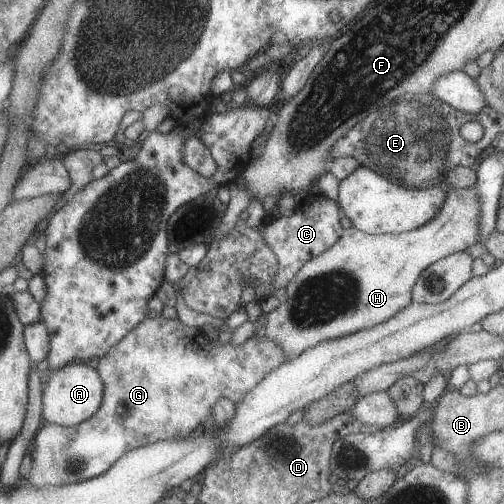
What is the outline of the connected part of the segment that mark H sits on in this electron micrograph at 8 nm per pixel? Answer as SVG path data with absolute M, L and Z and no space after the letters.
M474 186L469 189L459 189L458 191L449 190L446 194L444 204L441 206L441 209L438 211L438 214L427 222L424 226L420 228L403 232L400 234L381 234L381 235L367 235L359 230L356 230L354 227L344 229L342 234L337 238L337 241L324 252L321 252L318 256L307 260L299 271L295 274L295 277L286 285L287 300L281 302L277 308L271 310L269 314L261 313L261 316L253 322L254 332L253 336L255 337L266 337L267 341L273 342L277 347L280 347L282 354L287 359L294 359L297 357L303 350L312 348L318 343L339 339L354 333L357 333L361 330L366 330L376 326L377 324L385 322L394 316L399 310L402 310L404 307L407 307L411 301L411 290L413 289L413 284L417 281L419 274L428 265L434 264L437 260L443 259L448 255L457 253L458 251L465 251L468 246L473 245L478 240L478 201L476 200L476 189Z

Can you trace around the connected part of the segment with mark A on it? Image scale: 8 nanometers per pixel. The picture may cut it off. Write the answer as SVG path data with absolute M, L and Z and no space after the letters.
M87 362L74 363L57 370L44 388L45 423L74 426L88 420L97 413L104 397L104 384L97 370L90 368Z

